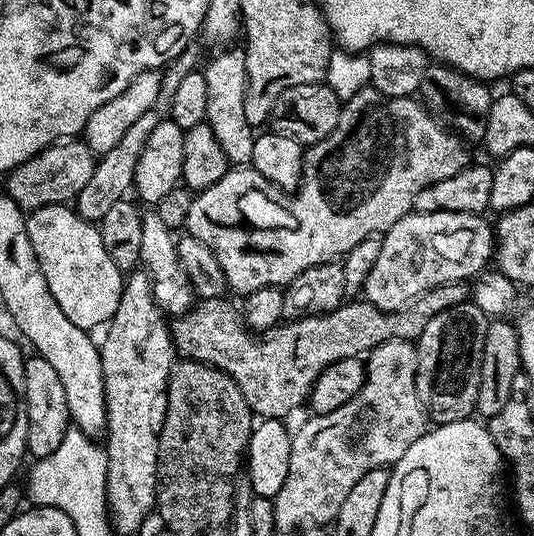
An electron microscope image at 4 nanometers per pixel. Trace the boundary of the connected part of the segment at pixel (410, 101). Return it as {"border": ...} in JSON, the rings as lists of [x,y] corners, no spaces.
{"border":[[[363,89],[342,105],[335,132],[305,150],[301,185],[292,196],[272,186],[258,170],[230,168],[211,188],[192,195],[193,203],[185,214],[188,237],[211,248],[215,260],[219,260],[226,287],[238,296],[268,286],[284,288],[307,268],[340,259],[355,244],[384,235],[414,209],[415,196],[423,188],[439,184],[439,180],[447,180],[447,176],[455,176],[470,165],[466,143],[436,120],[413,98],[385,98],[378,90]]]}

